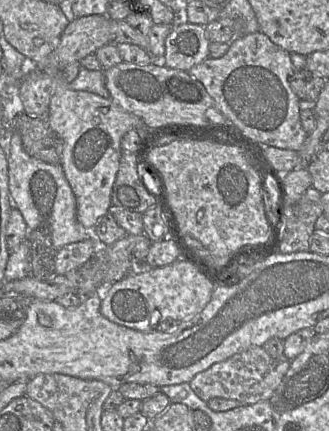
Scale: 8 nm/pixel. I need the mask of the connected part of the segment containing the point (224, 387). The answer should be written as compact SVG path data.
M262 346L249 347L198 373L189 383L195 394L208 402L212 398L233 399L244 405L269 400L290 367L290 360L271 357Z

